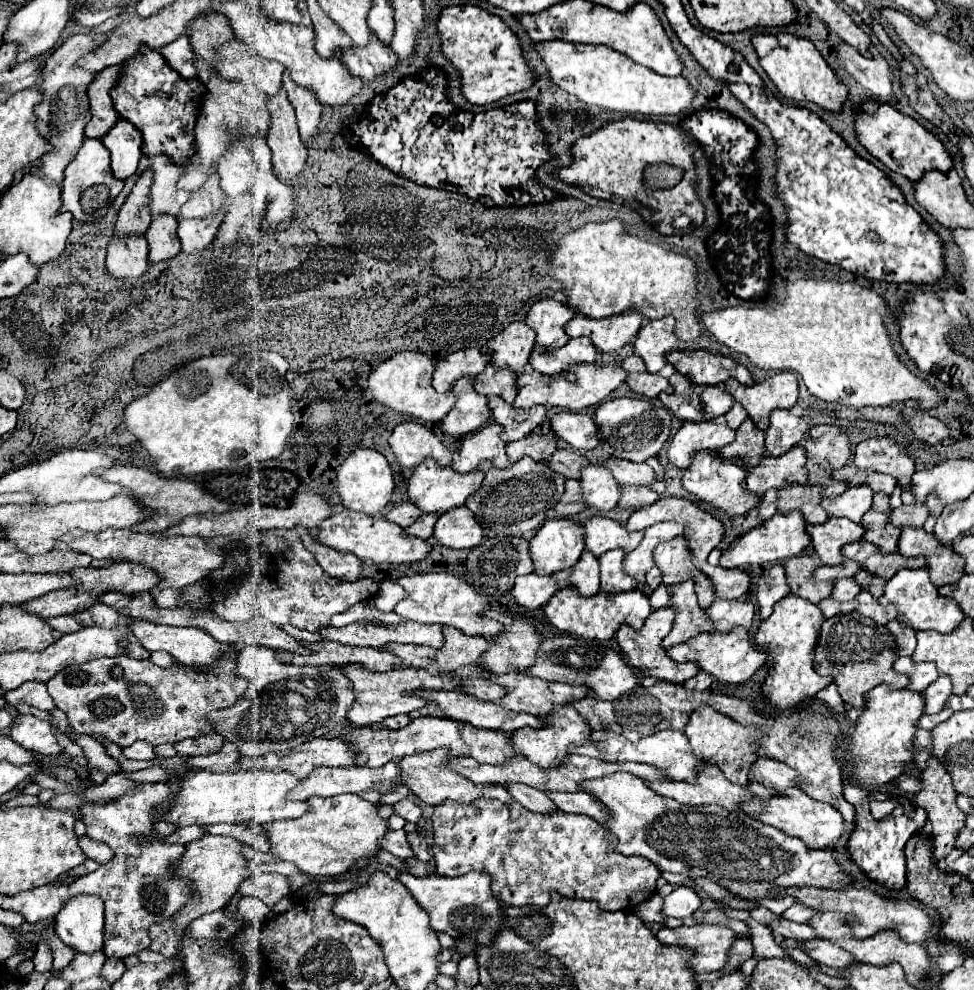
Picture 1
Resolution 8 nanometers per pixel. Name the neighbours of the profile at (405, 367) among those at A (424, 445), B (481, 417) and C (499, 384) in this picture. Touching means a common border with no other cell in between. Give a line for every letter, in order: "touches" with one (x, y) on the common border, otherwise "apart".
A: touches (419, 421)
B: touches (452, 406)
C: apart

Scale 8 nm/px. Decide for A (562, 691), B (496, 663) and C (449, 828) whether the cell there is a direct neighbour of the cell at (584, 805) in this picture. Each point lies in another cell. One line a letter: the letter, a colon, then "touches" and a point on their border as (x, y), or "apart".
A: apart
B: apart
C: touches (583, 815)

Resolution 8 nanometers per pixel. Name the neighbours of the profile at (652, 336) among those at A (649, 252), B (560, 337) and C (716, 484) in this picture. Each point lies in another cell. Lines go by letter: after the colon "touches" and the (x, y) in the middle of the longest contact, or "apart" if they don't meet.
A: touches (666, 316)
B: apart
C: apart

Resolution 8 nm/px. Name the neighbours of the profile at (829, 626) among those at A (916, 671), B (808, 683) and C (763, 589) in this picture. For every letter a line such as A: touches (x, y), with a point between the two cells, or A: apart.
A: touches (901, 672)
B: touches (813, 656)
C: apart

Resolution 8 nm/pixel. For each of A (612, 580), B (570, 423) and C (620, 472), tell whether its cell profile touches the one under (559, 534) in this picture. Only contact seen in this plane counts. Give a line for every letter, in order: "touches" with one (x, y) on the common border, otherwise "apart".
A: apart
B: apart
C: apart

